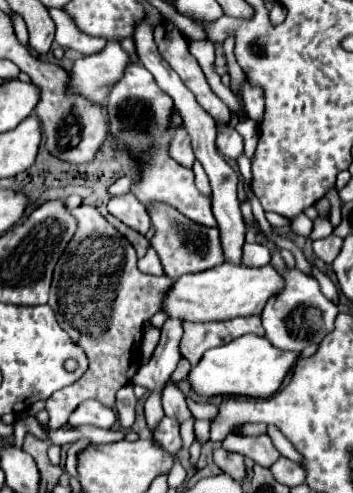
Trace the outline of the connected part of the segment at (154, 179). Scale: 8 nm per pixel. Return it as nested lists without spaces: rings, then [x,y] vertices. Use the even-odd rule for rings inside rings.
[[[127,65],[123,79],[111,87],[111,93],[107,97],[107,121],[109,121],[109,133],[123,143],[133,155],[143,155],[143,177],[139,183],[131,187],[131,193],[141,203],[149,203],[153,199],[165,201],[173,207],[177,207],[183,215],[193,219],[195,223],[213,227],[215,217],[211,213],[211,199],[201,195],[193,183],[193,171],[179,167],[179,163],[171,161],[167,155],[167,143],[169,143],[169,115],[171,115],[171,97],[163,95],[159,91],[159,85],[155,79],[151,79],[151,73],[139,65]]]

